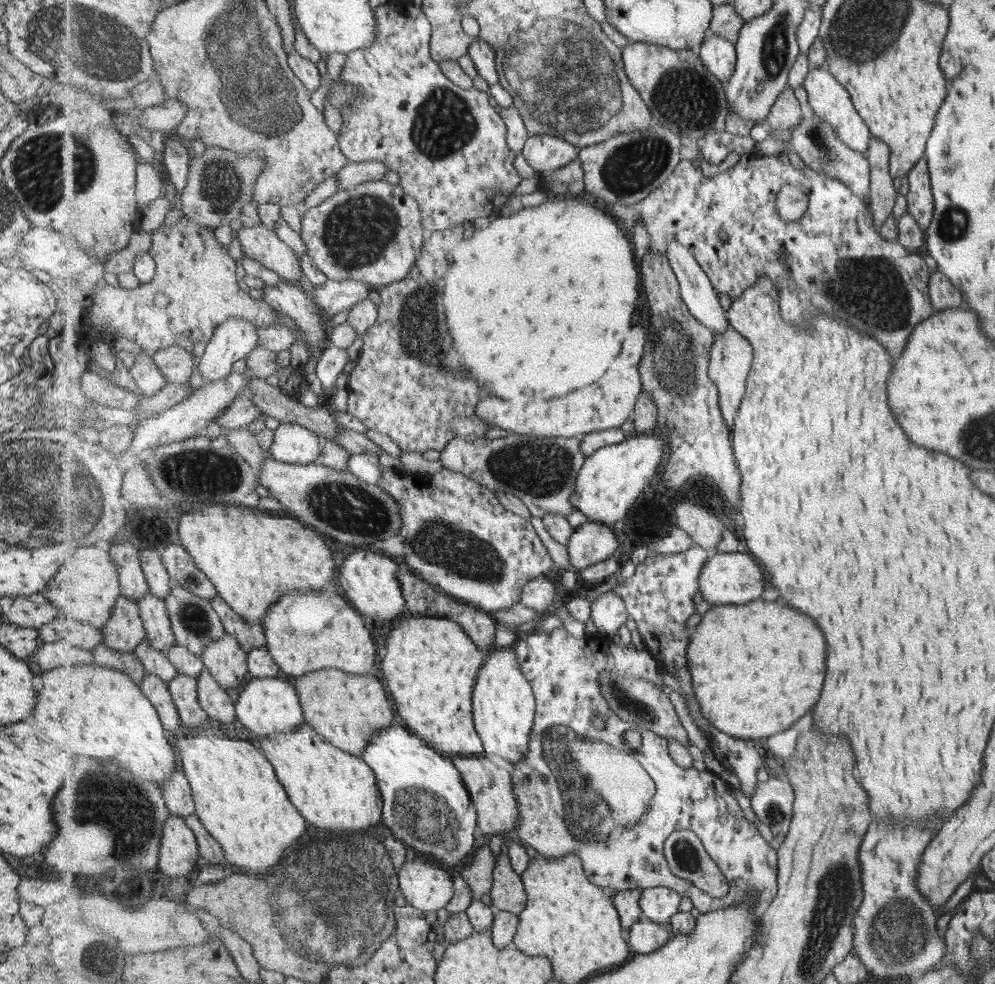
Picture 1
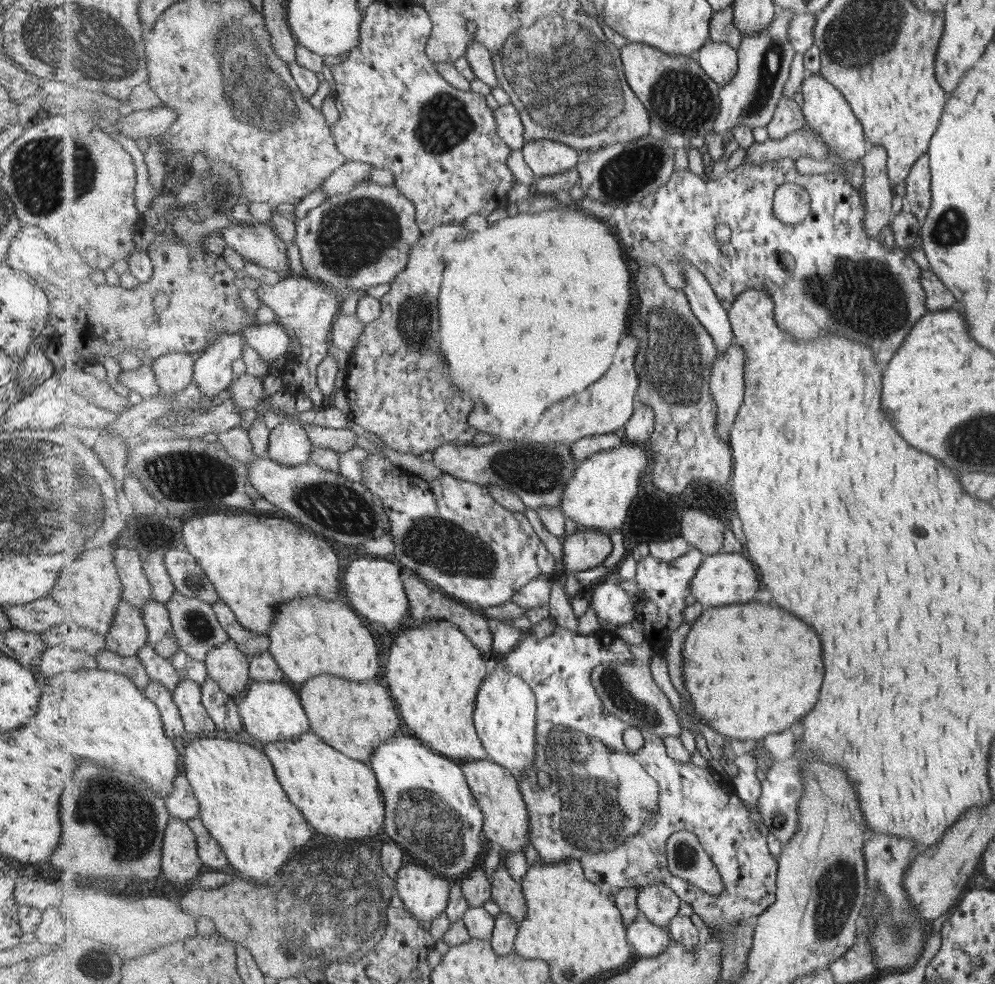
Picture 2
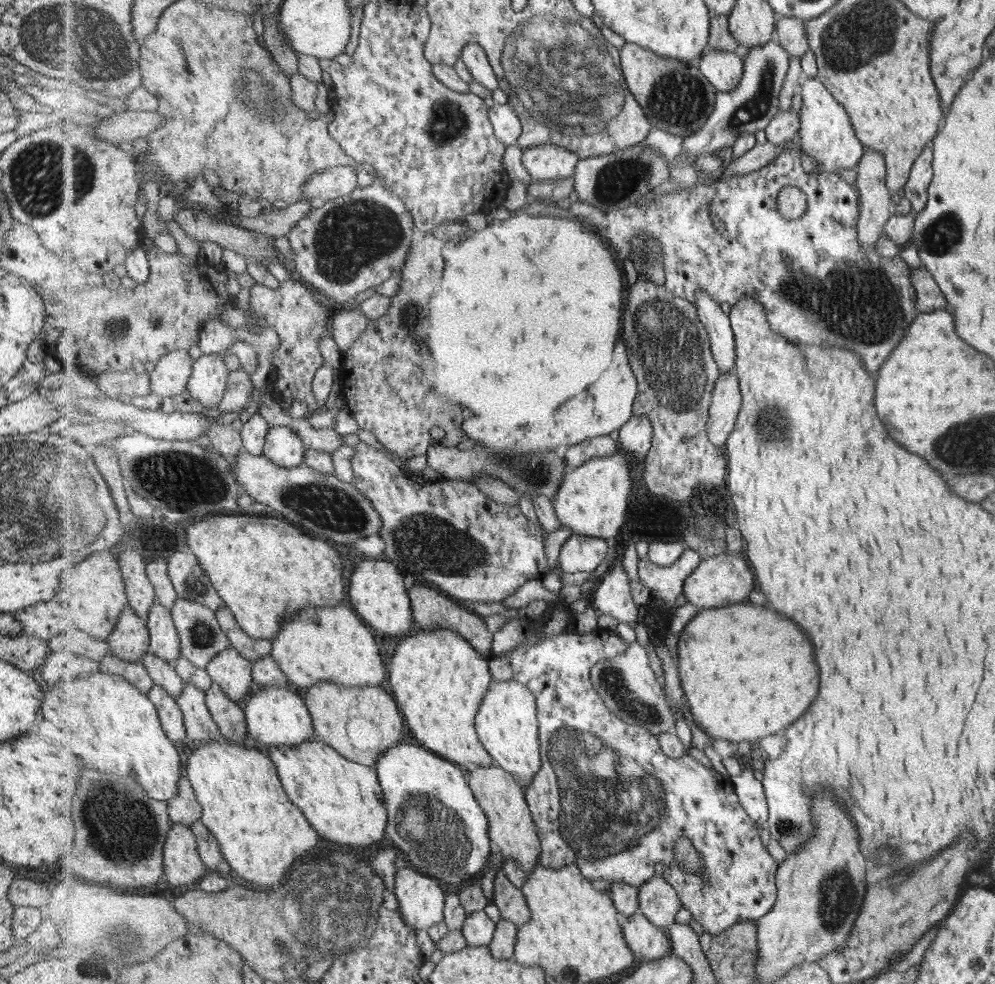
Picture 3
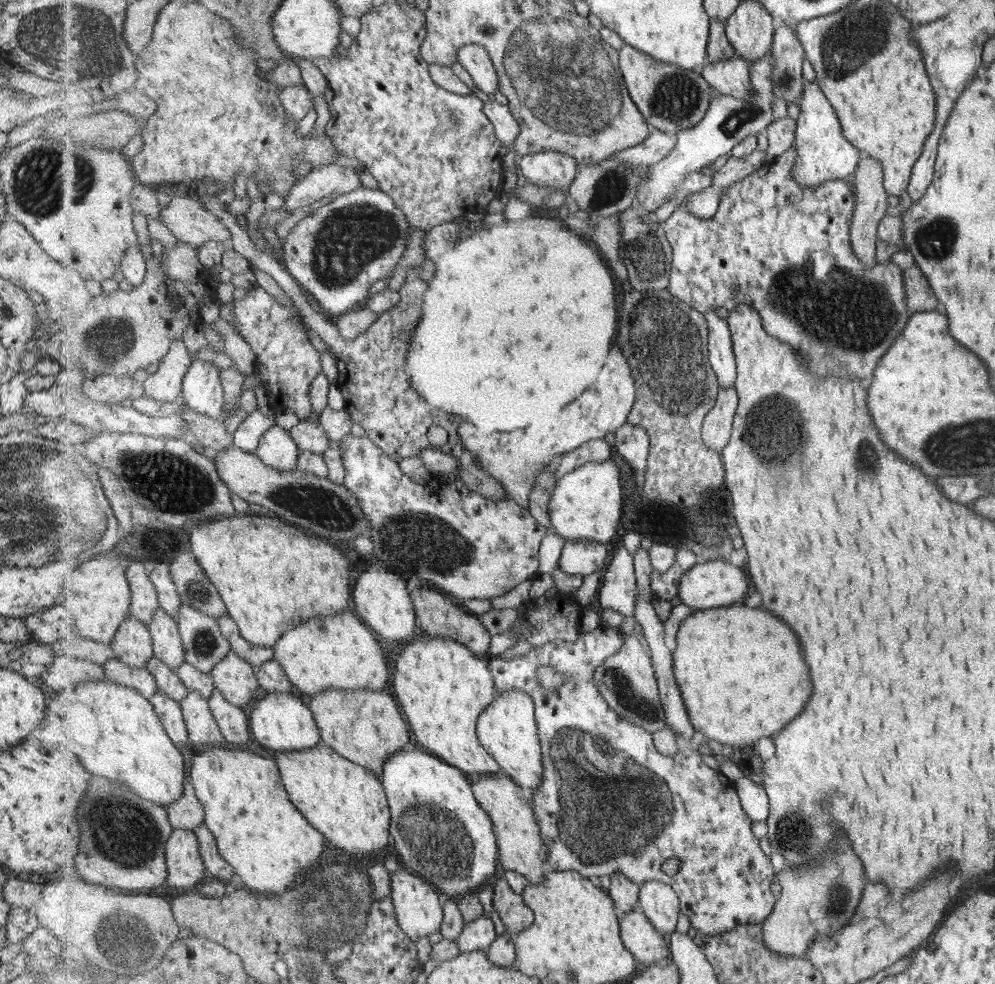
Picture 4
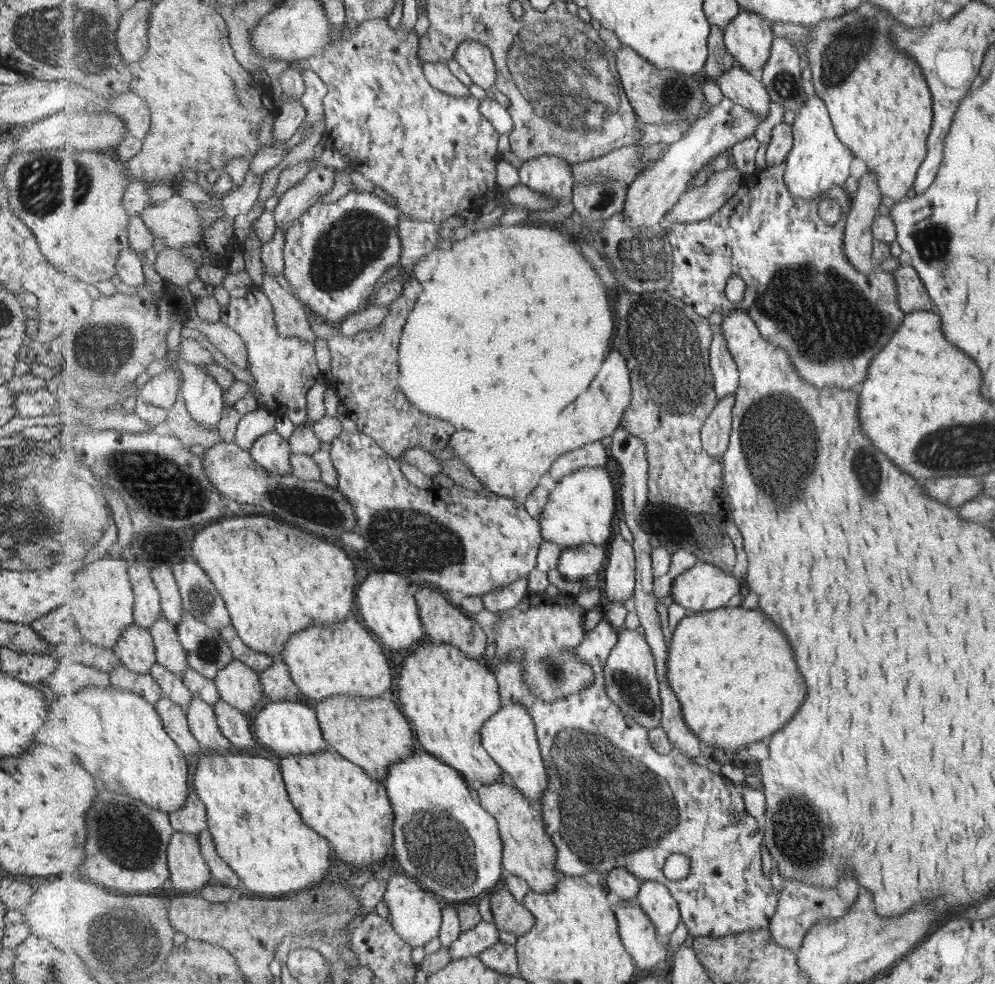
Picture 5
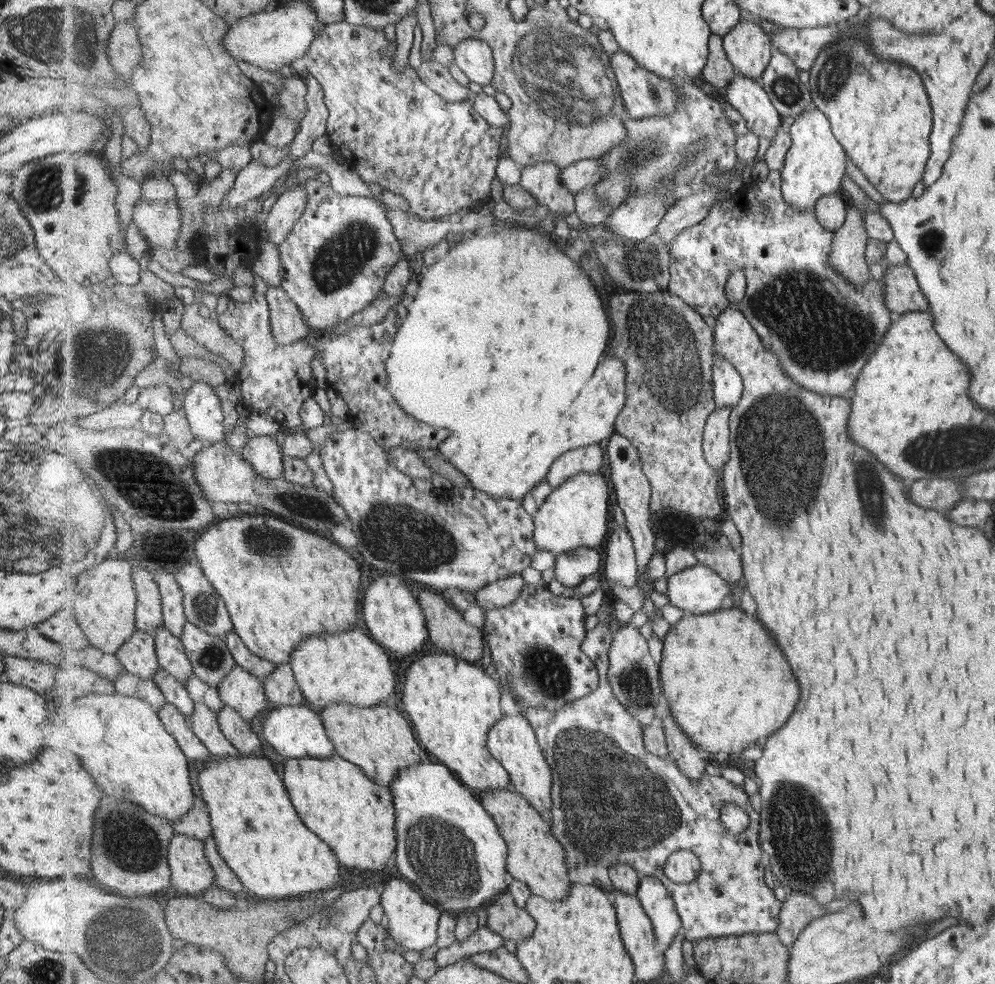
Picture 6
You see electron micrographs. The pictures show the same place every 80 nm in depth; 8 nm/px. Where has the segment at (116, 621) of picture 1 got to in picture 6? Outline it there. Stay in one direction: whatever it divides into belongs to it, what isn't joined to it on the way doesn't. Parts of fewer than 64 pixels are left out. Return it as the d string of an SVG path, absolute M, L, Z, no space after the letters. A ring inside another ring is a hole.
M147 631L137 632L125 643L116 654L127 672L141 679L153 679L162 668L156 651L156 639Z

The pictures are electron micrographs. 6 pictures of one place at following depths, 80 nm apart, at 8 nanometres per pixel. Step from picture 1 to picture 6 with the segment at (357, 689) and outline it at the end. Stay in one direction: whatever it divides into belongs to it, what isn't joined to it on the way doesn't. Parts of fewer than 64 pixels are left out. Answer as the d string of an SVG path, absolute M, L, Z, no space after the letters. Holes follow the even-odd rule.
M343 701L326 706L320 715L336 752L360 766L370 779L381 786L390 788L403 767L416 765L425 758L421 743L415 738L409 720L399 710L395 710L392 703L362 707Z

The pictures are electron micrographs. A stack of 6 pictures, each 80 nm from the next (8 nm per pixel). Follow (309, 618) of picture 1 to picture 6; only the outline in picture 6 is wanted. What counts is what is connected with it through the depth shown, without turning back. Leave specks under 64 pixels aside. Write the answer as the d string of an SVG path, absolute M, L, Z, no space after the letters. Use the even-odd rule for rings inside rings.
M361 628L322 632L308 636L292 652L290 665L294 670L304 697L313 706L324 709L333 703L349 702L353 705L370 707L381 703L392 703L395 670L391 666L385 647L369 638Z

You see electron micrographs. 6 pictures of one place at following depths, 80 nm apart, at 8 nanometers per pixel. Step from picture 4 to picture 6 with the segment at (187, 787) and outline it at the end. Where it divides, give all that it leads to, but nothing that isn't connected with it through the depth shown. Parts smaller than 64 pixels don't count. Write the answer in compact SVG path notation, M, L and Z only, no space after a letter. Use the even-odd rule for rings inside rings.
M189 760L189 770L191 770L191 778L193 778L193 790L195 790L194 805L185 816L174 820L174 830L182 835L189 835L193 838L205 842L209 837L213 837L213 827L210 819L210 811L202 797L202 792L198 786L198 774L204 764L198 760Z

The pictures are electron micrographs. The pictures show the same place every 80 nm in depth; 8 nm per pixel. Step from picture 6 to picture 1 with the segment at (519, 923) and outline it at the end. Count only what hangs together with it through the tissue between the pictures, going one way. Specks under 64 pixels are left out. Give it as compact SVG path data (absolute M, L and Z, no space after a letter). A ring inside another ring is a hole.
M509 852L500 853L494 870L494 885L490 890L494 909L520 915L526 909L528 894L522 875L514 869Z

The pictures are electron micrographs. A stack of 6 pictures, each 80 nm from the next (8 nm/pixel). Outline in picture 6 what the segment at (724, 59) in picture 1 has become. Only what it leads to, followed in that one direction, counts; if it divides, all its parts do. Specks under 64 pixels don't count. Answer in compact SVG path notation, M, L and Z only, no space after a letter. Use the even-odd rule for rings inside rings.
M738 74L730 82L723 99L739 110L756 135L773 140L783 124L782 114L775 108L761 81L747 75Z

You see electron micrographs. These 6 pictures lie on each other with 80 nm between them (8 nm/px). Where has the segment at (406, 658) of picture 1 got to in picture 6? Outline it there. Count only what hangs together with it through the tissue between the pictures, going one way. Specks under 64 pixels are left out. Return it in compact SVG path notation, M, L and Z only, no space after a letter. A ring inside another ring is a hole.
M441 650L438 654L415 657L403 689L403 708L407 712L418 741L433 754L439 762L447 765L473 792L478 795L487 789L509 789L512 780L506 767L490 753L489 732L503 716L501 710L501 680L489 676L485 669L476 663L463 660L457 655Z

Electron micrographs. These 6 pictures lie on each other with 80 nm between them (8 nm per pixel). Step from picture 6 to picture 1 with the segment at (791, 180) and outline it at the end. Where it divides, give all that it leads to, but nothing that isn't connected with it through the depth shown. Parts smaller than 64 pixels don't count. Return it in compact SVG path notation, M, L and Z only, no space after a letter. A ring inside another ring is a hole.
M824 64L811 68L803 87L807 92L811 109L819 116L826 118L826 121L836 128L840 139L857 152L867 152L873 140L870 126L856 110L847 87L843 86L838 78L835 78L835 75L829 70L829 66Z

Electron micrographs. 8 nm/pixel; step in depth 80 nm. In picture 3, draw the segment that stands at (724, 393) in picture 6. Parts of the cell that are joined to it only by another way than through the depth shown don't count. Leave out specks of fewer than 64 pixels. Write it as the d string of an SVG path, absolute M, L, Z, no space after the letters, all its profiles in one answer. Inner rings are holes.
M698 290L696 307L702 323L710 333L711 348L721 373L735 370L736 336L732 330L730 315L721 310L721 306L705 290Z

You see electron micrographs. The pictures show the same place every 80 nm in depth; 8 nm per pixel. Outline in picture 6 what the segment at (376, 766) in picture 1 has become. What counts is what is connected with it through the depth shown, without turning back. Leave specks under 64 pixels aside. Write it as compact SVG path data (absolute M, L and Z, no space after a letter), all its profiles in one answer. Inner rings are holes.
M423 760L416 765L403 767L398 772L398 777L390 784L391 792L393 793L394 805L396 808L396 833L398 834L398 845L396 850L396 868L400 874L409 882L415 884L416 888L422 892L427 900L434 904L443 906L445 911L458 914L461 911L476 910L476 908L487 907L496 899L496 896L501 893L508 892L508 883L510 881L507 870L508 865L508 846L506 839L500 833L498 824L495 822L490 811L486 809L479 801L478 794L469 789L466 784L447 766L443 763L431 762L431 760Z

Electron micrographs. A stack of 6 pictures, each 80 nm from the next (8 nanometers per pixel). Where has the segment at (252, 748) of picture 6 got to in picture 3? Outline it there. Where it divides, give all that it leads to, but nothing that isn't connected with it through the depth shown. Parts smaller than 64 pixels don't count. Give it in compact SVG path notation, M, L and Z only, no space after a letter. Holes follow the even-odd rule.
M217 682L206 692L206 703L225 740L240 743L248 732L246 711Z

